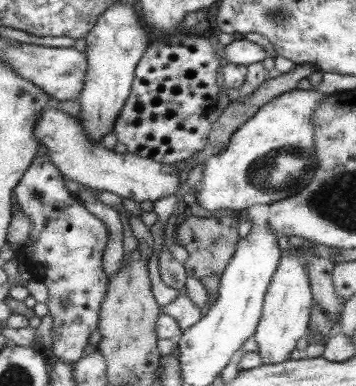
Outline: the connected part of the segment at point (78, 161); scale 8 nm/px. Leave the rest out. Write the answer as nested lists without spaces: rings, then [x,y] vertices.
[[[47,109],[39,115],[35,136],[45,147],[47,159],[62,171],[65,179],[71,179],[97,191],[109,191],[121,198],[153,203],[161,197],[177,193],[179,171],[175,164],[157,163],[133,152],[115,153],[87,138],[86,131],[76,118],[61,110]]]

